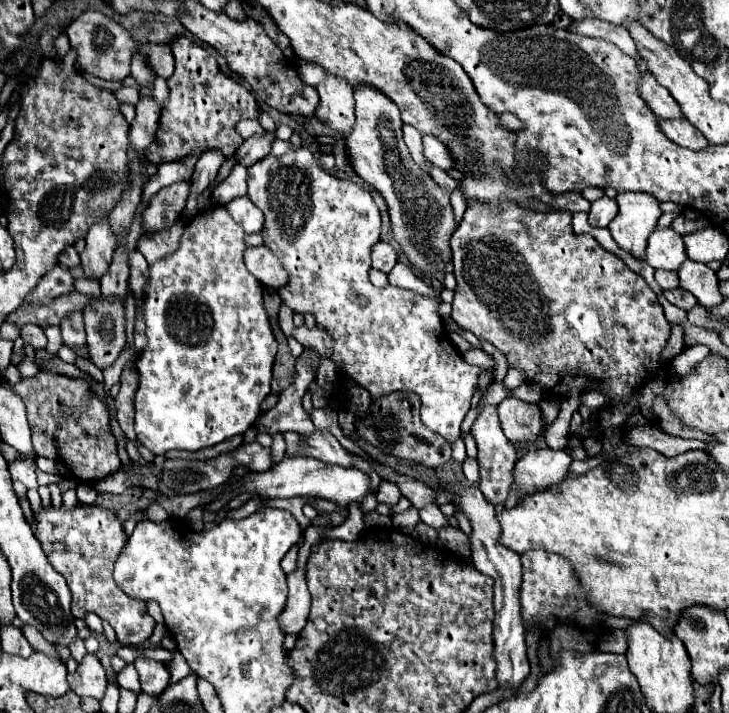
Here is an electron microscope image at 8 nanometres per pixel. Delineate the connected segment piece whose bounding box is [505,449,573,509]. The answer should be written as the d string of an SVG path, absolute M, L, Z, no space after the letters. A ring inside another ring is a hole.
M539 449L529 451L525 457L521 457L513 469L513 487L509 491L509 497L505 501L505 507L511 509L519 503L521 497L541 491L557 481L567 473L571 465L571 457L567 451L555 451L555 449Z

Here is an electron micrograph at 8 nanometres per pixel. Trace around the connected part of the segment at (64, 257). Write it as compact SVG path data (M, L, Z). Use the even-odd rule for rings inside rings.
M73 245L65 247L65 251L59 255L59 263L67 265L67 267L77 267L79 265L79 253L75 251Z

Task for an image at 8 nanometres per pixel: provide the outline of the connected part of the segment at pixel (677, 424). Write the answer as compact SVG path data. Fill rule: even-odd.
M657 395L657 399L653 401L653 411L655 411L657 419L659 419L659 427L661 427L665 433L675 435L675 437L683 437L683 439L701 439L701 441L711 441L711 437L705 435L705 433L701 433L699 429L691 429L691 427L683 425L683 423L675 417L675 413L669 409L665 397Z

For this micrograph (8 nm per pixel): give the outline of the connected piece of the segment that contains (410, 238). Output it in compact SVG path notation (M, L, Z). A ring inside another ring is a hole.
M357 85L353 95L355 125L351 133L345 135L345 149L353 171L385 197L395 241L403 247L411 265L421 271L445 271L451 253L449 237L457 227L449 195L439 189L431 177L425 177L417 165L413 165L409 149L403 143L399 107L373 85Z

